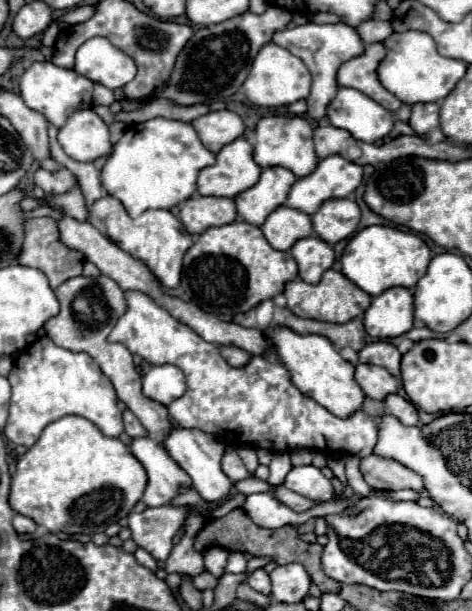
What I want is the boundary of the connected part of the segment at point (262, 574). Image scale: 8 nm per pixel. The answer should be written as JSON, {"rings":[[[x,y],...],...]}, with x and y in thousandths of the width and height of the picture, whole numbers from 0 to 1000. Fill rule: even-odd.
{"rings":[[[561,931],[536,935],[536,938],[528,941],[523,954],[528,954],[540,967],[549,967],[549,971],[557,971],[557,974],[570,974],[570,971],[574,971],[574,948],[570,948],[570,941],[566,941]]]}

